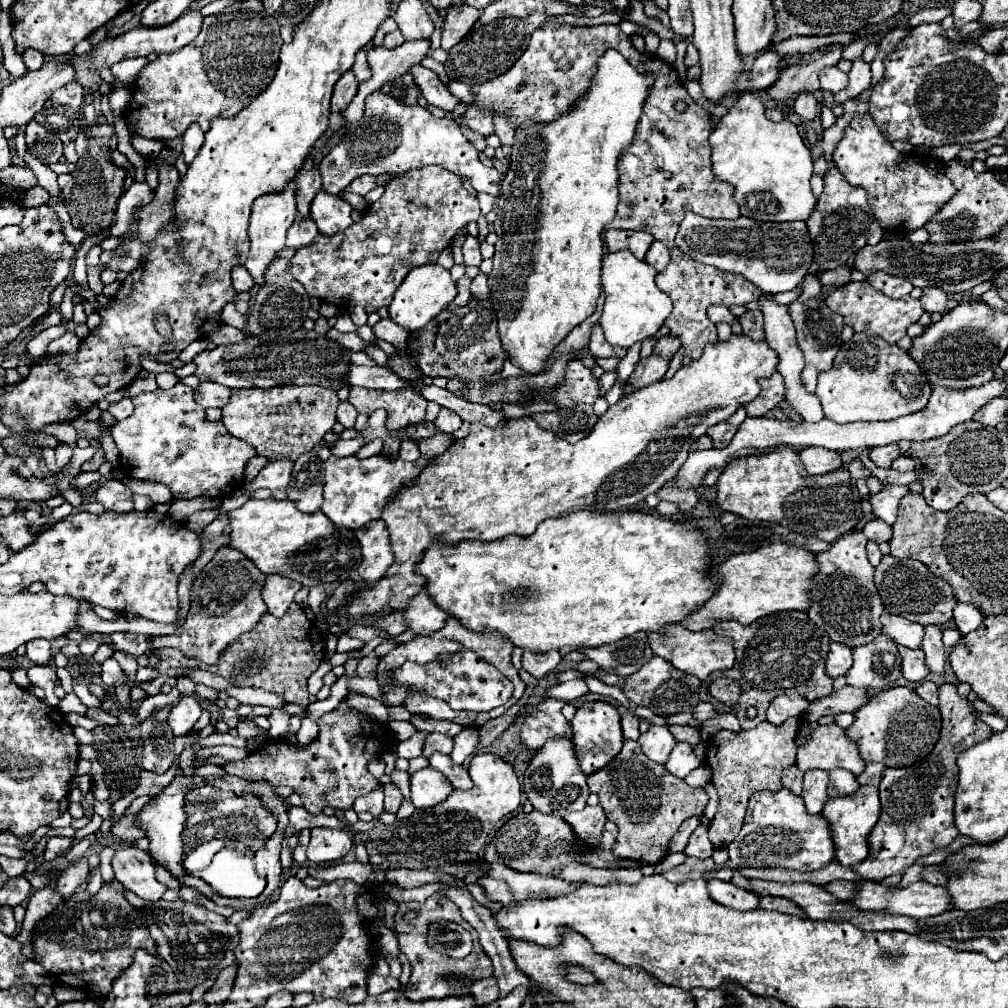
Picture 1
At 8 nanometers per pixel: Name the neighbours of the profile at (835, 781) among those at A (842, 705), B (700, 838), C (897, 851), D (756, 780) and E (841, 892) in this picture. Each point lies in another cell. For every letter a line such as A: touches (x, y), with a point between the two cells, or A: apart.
A: apart
B: apart
C: apart
D: apart
E: apart

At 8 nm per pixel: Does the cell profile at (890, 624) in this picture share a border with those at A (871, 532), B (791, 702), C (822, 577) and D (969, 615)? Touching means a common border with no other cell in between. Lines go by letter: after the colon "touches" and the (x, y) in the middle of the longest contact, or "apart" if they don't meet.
A: apart
B: apart
C: touches (881, 622)
D: apart

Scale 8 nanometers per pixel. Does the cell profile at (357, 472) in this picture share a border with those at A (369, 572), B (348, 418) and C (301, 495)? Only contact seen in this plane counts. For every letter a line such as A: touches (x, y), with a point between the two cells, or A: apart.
A: touches (367, 522)
B: apart
C: touches (323, 485)

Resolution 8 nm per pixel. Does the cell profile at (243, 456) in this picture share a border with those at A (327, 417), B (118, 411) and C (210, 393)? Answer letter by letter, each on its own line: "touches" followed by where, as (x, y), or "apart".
A: touches (238, 438)
B: touches (131, 414)
C: touches (197, 402)

